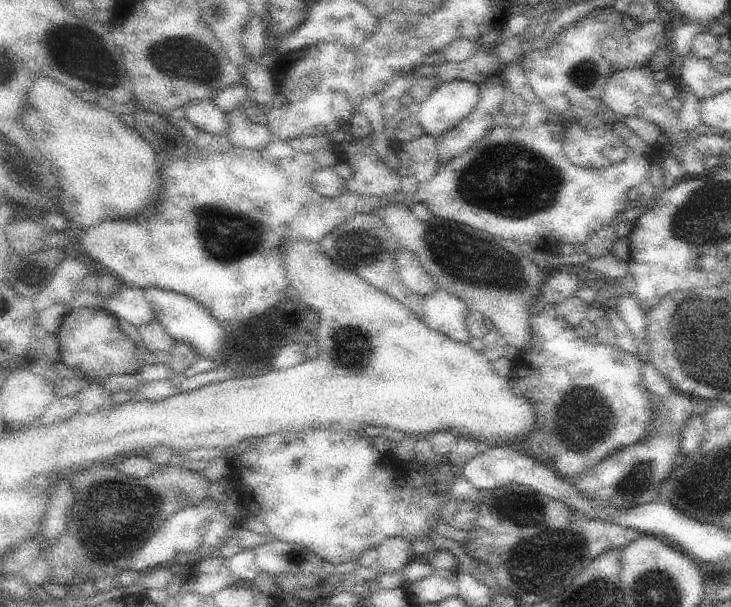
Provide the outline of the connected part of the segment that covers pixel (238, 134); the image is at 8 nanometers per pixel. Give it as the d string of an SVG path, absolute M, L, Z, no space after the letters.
M239 106L226 112L227 116L227 140L229 148L242 147L260 151L271 140L269 126L253 123L246 114L245 108Z

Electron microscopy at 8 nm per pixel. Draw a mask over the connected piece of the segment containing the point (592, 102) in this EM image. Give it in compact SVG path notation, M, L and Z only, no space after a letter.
M614 6L596 8L588 15L580 17L568 27L563 28L554 40L542 49L526 49L521 58L530 88L541 103L544 103L553 113L558 114L560 122L564 123L567 137L563 151L568 160L577 167L601 169L618 164L627 158L629 149L627 139L613 130L613 123L619 118L616 114L606 112L602 105L604 89L616 71L648 67L659 50L671 47L671 29L668 24L660 22L665 18L639 25L633 31L626 30L622 25L622 18L623 16Z

